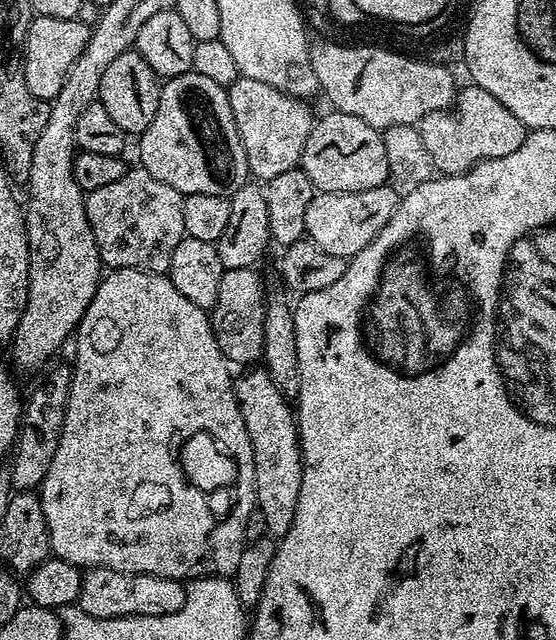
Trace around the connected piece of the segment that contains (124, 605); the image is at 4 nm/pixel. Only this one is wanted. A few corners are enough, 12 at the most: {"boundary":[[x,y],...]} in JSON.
{"boundary":[[87,568],[77,607],[92,618],[176,614],[181,579]]}

